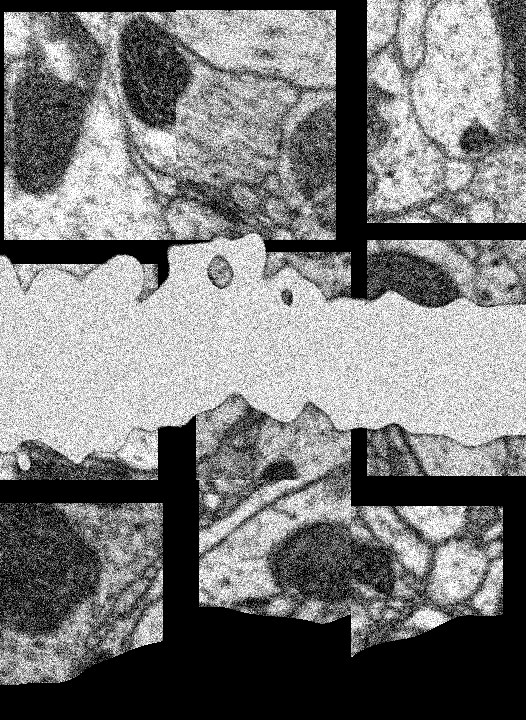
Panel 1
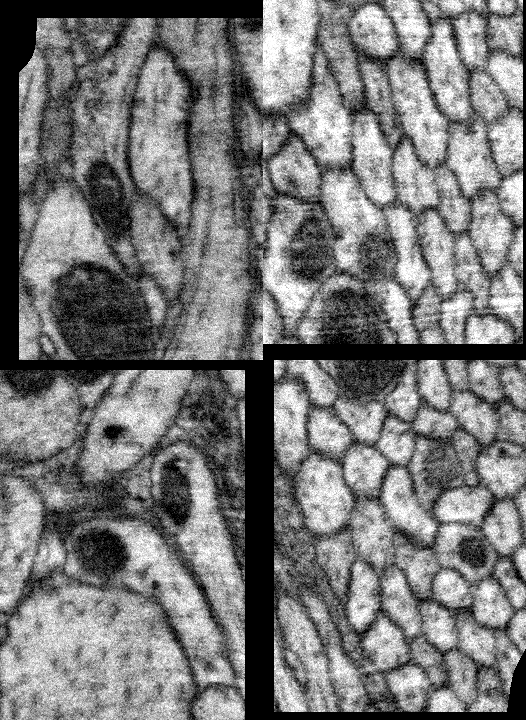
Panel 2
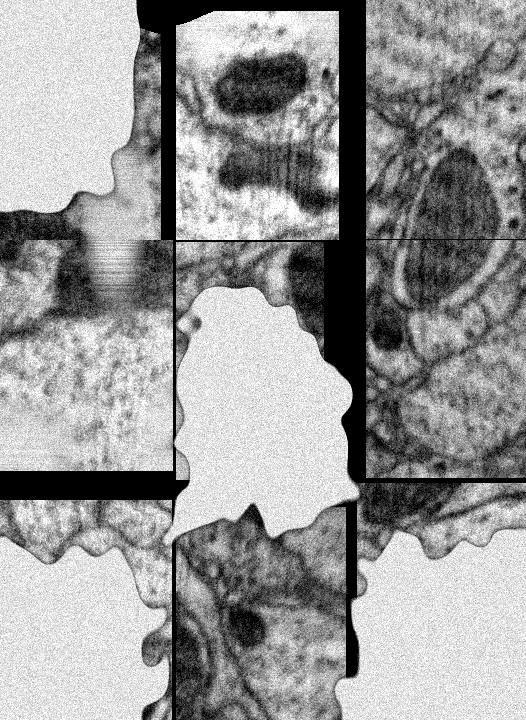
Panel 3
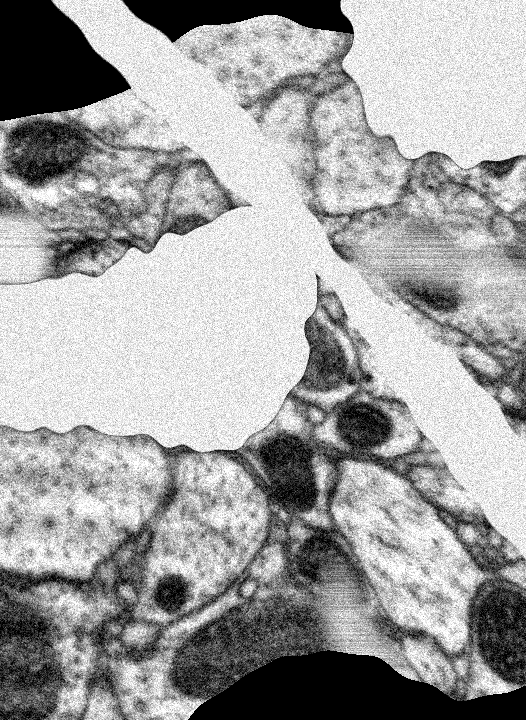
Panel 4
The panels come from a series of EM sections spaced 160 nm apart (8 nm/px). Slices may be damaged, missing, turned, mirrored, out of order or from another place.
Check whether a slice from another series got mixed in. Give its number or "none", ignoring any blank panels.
2

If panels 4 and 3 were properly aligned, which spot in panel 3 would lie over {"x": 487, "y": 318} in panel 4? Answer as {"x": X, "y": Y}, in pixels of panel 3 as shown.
{"x": 449, "y": 396}

